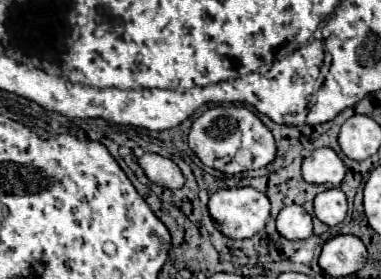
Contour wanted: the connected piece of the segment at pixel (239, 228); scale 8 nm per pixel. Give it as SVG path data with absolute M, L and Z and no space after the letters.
M252 187L216 191L208 203L218 229L230 239L248 239L262 231L270 217L270 201Z

